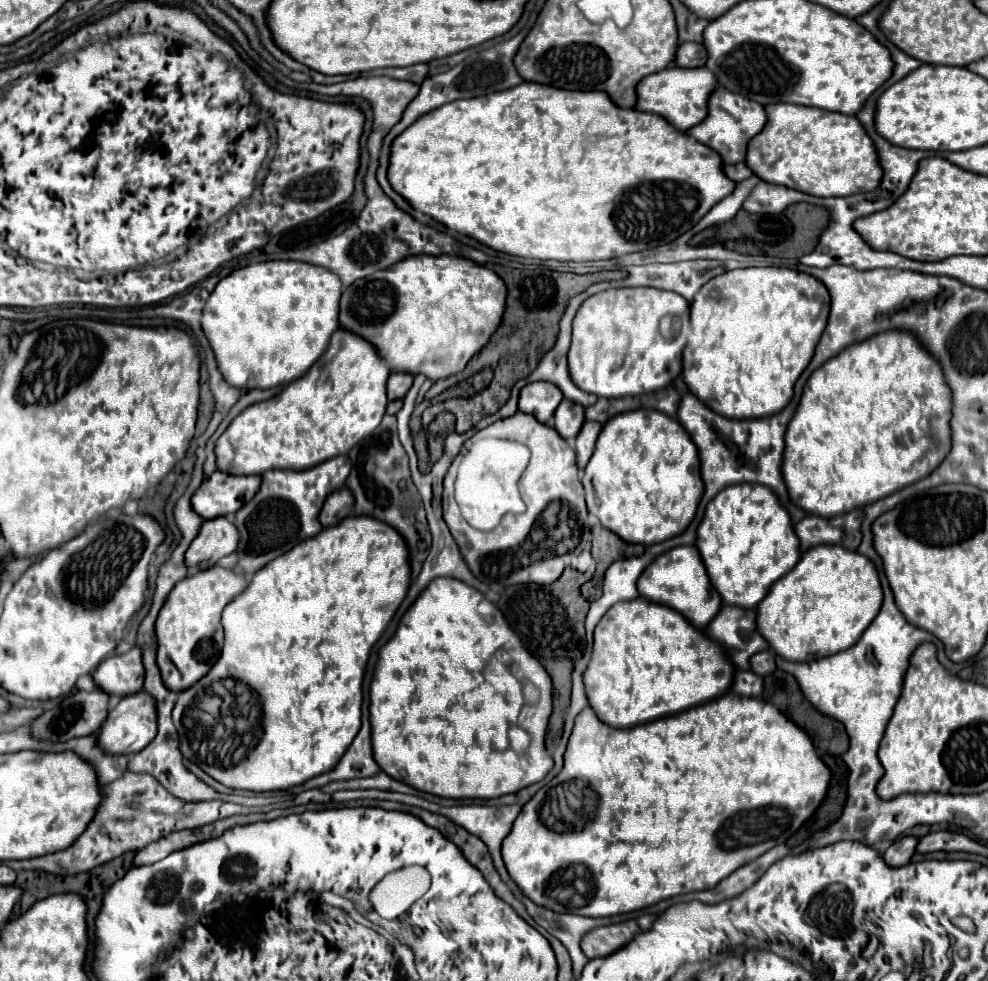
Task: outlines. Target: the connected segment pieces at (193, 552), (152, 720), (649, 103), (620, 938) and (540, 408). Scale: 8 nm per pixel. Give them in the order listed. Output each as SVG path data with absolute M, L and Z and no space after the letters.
M226 518L206 520L186 550L186 568L212 568L222 556L236 550L238 532Z
M146 692L136 696L124 696L114 708L109 710L106 722L102 724L96 744L106 754L134 754L146 748L156 736L156 704Z
M668 66L666 70L660 70L656 74L650 74L640 80L636 86L636 106L634 110L650 112L656 116L662 116L670 126L684 132L696 124L700 124L706 118L708 112L708 96L712 94L716 86L716 78L708 68L676 68Z
M634 920L610 924L610 926L600 926L584 936L580 948L588 958L608 956L608 954L620 950L624 944L628 944L638 932L640 932L640 928Z
M532 382L520 390L518 408L526 414L536 416L540 422L548 422L562 402L562 392L550 382Z

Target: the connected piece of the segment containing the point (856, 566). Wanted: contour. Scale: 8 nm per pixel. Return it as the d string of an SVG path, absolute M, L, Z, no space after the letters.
M816 546L802 554L798 564L776 580L756 606L756 626L768 646L788 662L842 652L856 644L882 604L882 588L874 564L842 546Z

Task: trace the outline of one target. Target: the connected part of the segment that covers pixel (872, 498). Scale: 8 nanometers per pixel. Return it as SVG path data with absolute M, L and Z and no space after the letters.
M890 330L890 332L870 336L864 342L858 342L858 344L844 348L838 356L824 362L820 368L816 368L810 374L810 378L804 386L804 394L800 398L800 404L798 404L790 424L788 424L788 430L784 436L786 448L784 448L780 472L782 472L782 480L788 488L790 502L808 514L814 514L814 516L838 516L838 514L850 512L852 508L864 508L870 502L876 502L876 500L908 486L908 484L914 484L916 480L928 476L944 460L944 456L950 452L950 416L952 416L950 414L950 388L946 386L940 364L920 346L920 342L912 334L900 332L900 330Z

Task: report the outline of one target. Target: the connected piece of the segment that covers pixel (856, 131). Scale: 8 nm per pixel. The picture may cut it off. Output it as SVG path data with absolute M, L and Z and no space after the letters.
M783 102L766 106L766 116L768 122L764 130L758 132L756 138L748 142L748 150L746 150L746 164L764 182L786 186L810 196L850 196L860 192L872 192L880 184L882 170L876 164L878 158L874 152L874 144L854 116Z

